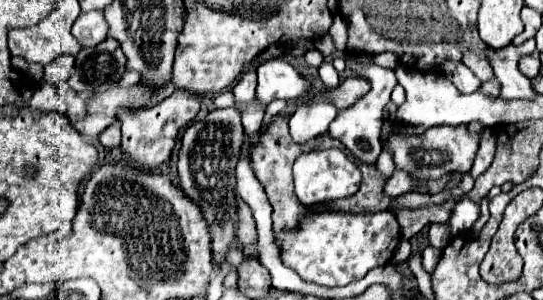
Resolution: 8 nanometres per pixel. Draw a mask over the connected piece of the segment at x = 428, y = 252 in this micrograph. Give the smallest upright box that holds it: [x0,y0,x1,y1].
[422,247,440,273]

